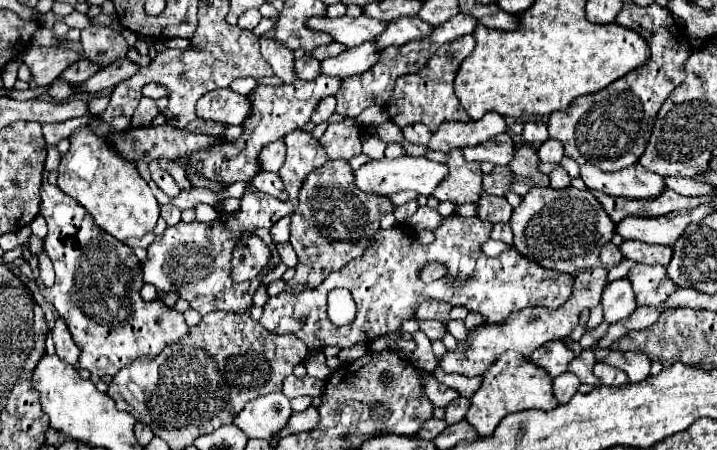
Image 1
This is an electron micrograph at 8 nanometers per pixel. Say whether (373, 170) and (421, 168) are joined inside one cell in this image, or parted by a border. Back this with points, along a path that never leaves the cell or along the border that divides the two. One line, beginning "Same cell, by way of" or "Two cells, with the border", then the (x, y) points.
Same cell, by way of (397, 168)

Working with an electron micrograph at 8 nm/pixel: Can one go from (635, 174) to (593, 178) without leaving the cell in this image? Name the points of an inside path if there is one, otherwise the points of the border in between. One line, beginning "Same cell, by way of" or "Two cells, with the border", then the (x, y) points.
Same cell, by way of (614, 180)

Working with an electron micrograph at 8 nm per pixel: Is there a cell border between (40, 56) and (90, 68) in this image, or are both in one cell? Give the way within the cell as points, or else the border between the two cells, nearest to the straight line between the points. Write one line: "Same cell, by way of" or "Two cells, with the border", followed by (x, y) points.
Two cells, with the border (61, 78), (62, 73), (68, 67), (70, 67), (70, 65), (74, 65), (76, 61), (79, 61), (82, 57)

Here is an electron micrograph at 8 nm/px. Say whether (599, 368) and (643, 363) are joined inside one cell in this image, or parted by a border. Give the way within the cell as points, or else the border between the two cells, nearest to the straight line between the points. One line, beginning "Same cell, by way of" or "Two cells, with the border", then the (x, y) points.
Two cells, with the border (603, 360), (610, 365), (615, 365), (626, 373), (629, 377), (629, 382)

